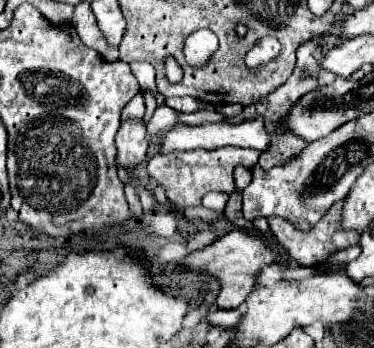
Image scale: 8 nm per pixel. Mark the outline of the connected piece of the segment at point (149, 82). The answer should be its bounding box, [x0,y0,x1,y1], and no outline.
[130,63,166,105]

